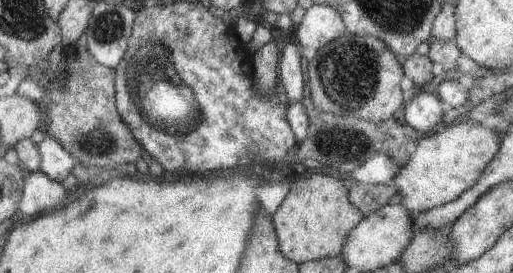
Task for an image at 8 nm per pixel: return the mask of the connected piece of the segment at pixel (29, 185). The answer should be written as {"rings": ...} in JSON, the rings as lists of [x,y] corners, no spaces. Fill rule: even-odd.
{"rings":[[[32,171],[23,180],[23,195],[17,210],[24,216],[36,216],[46,210],[60,207],[66,200],[72,200],[73,192],[64,188],[62,183],[48,178],[42,171]]]}

